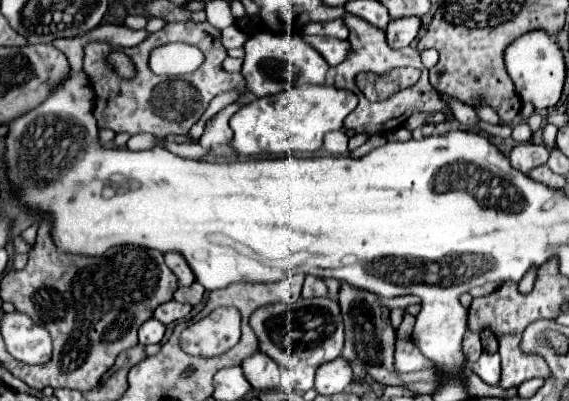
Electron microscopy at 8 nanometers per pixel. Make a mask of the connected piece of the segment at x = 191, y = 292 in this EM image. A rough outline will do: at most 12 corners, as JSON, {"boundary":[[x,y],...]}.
{"boundary":[[199,282],[177,288],[175,300],[195,306],[205,294]]}

